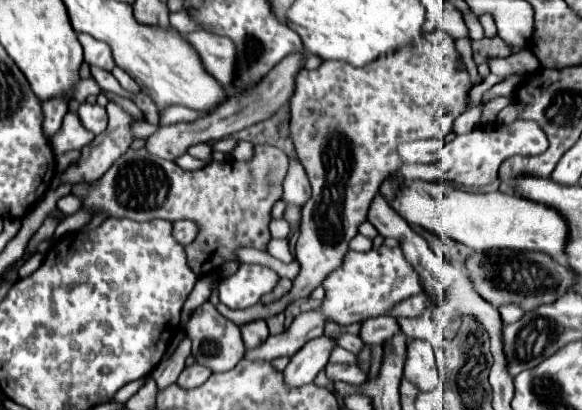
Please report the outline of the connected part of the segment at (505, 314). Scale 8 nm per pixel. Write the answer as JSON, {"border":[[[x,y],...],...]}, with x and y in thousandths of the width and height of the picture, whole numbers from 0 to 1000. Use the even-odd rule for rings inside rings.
{"border":[[[876,739],[876,744],[859,744],[856,759],[859,759],[863,783],[869,783],[869,788],[890,783],[890,778],[900,768],[900,759],[893,754],[893,744],[883,744],[883,739]]]}

